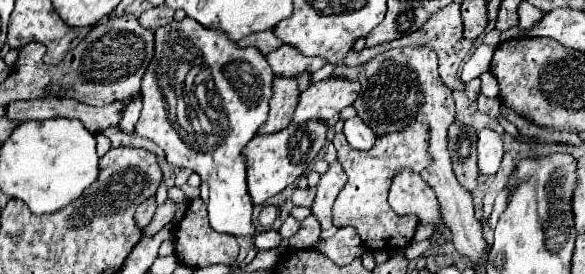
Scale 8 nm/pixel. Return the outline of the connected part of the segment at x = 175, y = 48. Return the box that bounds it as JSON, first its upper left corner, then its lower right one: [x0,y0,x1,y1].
[135,18,273,236]

